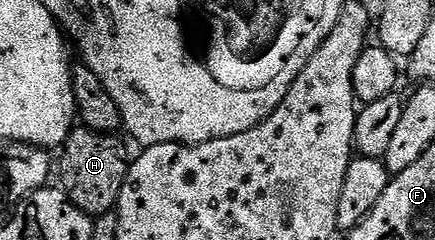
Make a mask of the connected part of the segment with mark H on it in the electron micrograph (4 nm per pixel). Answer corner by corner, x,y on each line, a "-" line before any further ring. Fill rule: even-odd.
79,125
72,128
60,150
61,165
57,167
60,186
71,203
92,217
108,215
118,206
129,166
125,147
119,137

